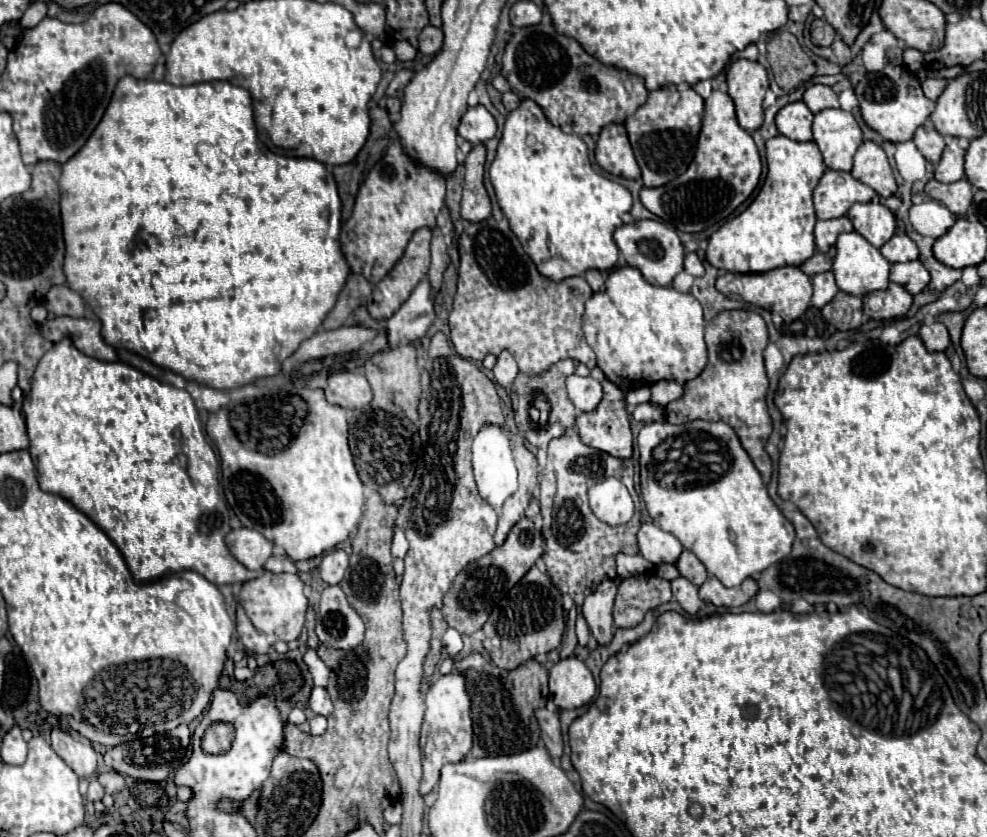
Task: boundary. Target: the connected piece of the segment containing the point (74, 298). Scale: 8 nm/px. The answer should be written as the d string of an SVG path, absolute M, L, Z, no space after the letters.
M53 285L45 295L45 307L53 315L85 317L85 301L67 285Z

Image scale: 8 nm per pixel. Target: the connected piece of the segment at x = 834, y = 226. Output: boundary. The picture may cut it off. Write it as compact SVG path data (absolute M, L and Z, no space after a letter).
M839 217L839 219L829 219L829 221L817 221L815 225L815 245L821 253L829 251L829 247L835 245L837 235L845 233L845 231L853 231L853 225L849 221L849 217Z

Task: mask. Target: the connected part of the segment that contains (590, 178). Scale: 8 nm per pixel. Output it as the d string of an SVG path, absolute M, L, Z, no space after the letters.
M523 99L505 119L503 137L489 167L489 179L499 207L509 219L511 231L521 241L525 253L535 261L539 273L553 281L561 281L565 277L583 275L589 269L605 271L617 263L619 249L613 241L613 231L623 225L621 215L631 209L631 193L617 181L593 171L587 145L579 135L567 135L555 129L555 125L545 121L545 115L535 101Z

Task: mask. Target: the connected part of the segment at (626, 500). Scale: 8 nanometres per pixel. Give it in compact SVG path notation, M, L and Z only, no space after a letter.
M615 477L591 485L587 495L591 511L607 525L623 525L633 517L633 499L627 487Z

